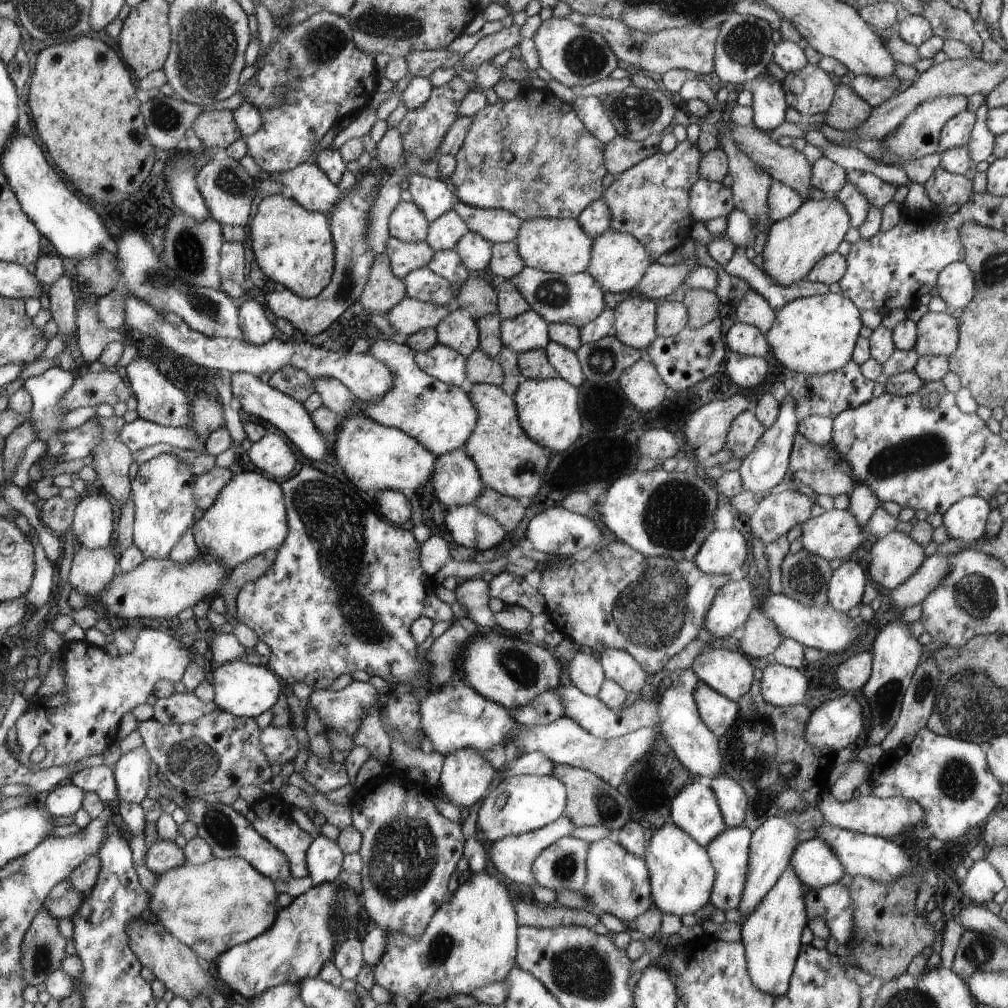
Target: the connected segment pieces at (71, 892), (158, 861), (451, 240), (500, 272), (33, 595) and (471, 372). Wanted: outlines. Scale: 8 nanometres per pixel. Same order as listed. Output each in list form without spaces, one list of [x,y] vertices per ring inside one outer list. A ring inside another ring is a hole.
[[[63,880],[47,896],[43,908],[55,919],[71,919],[83,898],[79,890],[76,890],[67,880]]]
[[[158,839],[146,851],[145,865],[155,875],[162,875],[171,868],[187,862],[186,853],[173,842]]]
[[[450,210],[430,223],[430,230],[427,232],[425,241],[436,251],[453,249],[457,240],[468,231],[469,228],[460,215]]]
[[[514,241],[493,243],[491,248],[491,262],[488,268],[494,276],[513,279],[525,267],[522,257],[518,254]]]
[[[31,536],[32,544],[35,545],[36,553],[36,574],[32,577],[32,584],[28,589],[28,592],[24,598],[26,599],[26,606],[34,606],[35,608],[40,608],[45,604],[52,594],[52,587],[54,585],[54,567],[55,564],[52,564],[44,548],[42,548],[39,538]]]
[[[479,348],[467,358],[467,385],[488,383],[501,385],[504,382],[502,367],[497,358],[489,357]]]

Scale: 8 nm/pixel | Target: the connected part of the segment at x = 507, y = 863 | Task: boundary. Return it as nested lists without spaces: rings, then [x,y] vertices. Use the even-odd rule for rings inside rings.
[[[562,815],[559,819],[556,819],[554,823],[544,828],[521,835],[508,835],[503,839],[487,845],[487,853],[490,860],[494,863],[494,868],[496,868],[498,872],[502,872],[508,881],[530,886],[532,892],[534,892],[534,899],[539,904],[554,905],[560,898],[560,895],[546,887],[541,887],[536,884],[532,874],[532,863],[542,849],[548,848],[550,843],[553,843],[556,839],[571,835],[575,829],[575,824],[568,817]]]

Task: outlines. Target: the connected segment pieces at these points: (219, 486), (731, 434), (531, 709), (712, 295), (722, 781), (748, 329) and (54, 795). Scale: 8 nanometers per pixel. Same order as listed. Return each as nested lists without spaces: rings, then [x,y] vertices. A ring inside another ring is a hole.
[[[215,466],[210,472],[205,472],[196,477],[193,484],[195,503],[198,508],[206,511],[215,503],[220,491],[234,478],[234,474],[228,468]]]
[[[748,410],[741,412],[727,431],[726,447],[732,452],[731,460],[746,459],[766,431],[755,414]]]
[[[554,692],[536,696],[531,703],[521,707],[507,708],[507,713],[520,724],[543,725],[550,721],[565,716],[565,704],[561,704],[561,698]]]
[[[688,287],[681,302],[687,307],[687,324],[692,328],[700,328],[710,323],[719,314],[720,299],[716,292]]]
[[[725,774],[715,776],[707,783],[715,791],[727,826],[739,827],[742,825],[747,807],[747,796],[742,786]]]
[[[735,323],[727,332],[727,345],[733,353],[745,357],[766,358],[769,342],[765,334],[755,326]]]
[[[75,784],[57,786],[51,793],[42,796],[45,810],[51,816],[72,816],[83,808],[85,792]]]

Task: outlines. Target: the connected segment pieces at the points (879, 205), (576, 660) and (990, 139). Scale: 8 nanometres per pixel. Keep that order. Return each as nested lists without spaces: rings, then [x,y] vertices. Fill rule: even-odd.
[[[854,169],[847,170],[847,183],[855,185],[860,192],[864,193],[871,206],[881,211],[884,205],[893,200],[892,197],[897,189],[876,177],[874,173]]]
[[[588,650],[575,654],[569,664],[567,675],[570,676],[572,685],[591,697],[596,697],[606,680],[603,666],[588,653]]]
[[[986,102],[978,108],[976,114],[976,124],[970,133],[970,140],[966,143],[970,158],[974,164],[986,160],[993,153],[996,136],[986,124],[986,113],[989,111]]]

